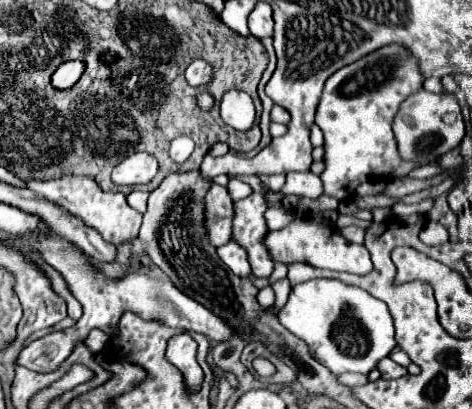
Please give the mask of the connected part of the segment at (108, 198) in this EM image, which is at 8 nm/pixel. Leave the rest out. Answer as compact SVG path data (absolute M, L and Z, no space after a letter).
M67 174L67 176L61 176L61 178L47 180L47 182L27 180L27 188L33 190L35 194L41 194L47 202L53 202L53 204L65 208L71 216L79 218L85 226L95 228L103 236L103 240L107 240L115 246L119 246L123 242L131 242L139 234L141 214L127 204L127 200L121 192L103 192L99 188L99 184L89 176Z

